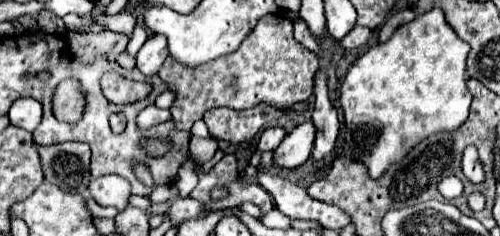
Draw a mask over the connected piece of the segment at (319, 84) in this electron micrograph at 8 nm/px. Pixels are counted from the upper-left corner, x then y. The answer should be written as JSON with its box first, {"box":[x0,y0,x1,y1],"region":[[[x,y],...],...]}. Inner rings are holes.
{"box":[312,71,338,161],"region":[[[316,71],[314,75],[314,111],[312,111],[312,121],[318,127],[318,135],[314,141],[314,151],[312,159],[322,161],[328,153],[332,153],[338,137],[338,115],[336,109],[328,97],[328,77],[322,71]]]}

